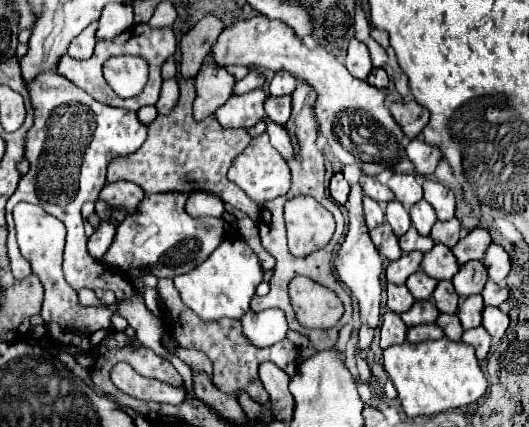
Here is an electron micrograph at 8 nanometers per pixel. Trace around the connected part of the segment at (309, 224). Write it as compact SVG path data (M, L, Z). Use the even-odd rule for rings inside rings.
M309 195L289 199L284 207L284 220L289 251L295 257L307 257L321 249L335 231L333 215Z

